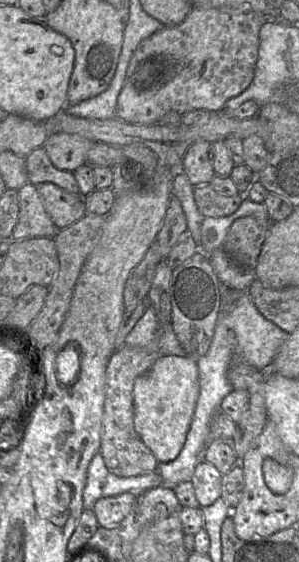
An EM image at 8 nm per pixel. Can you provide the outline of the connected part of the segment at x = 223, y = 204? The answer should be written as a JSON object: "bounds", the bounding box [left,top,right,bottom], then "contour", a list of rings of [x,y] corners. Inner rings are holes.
{"bounds":[194,184,244,217],"contour":[[[210,184],[194,187],[194,199],[200,213],[204,217],[226,217],[233,214],[242,203],[244,194],[237,194],[233,196],[224,196],[210,186]]]}

